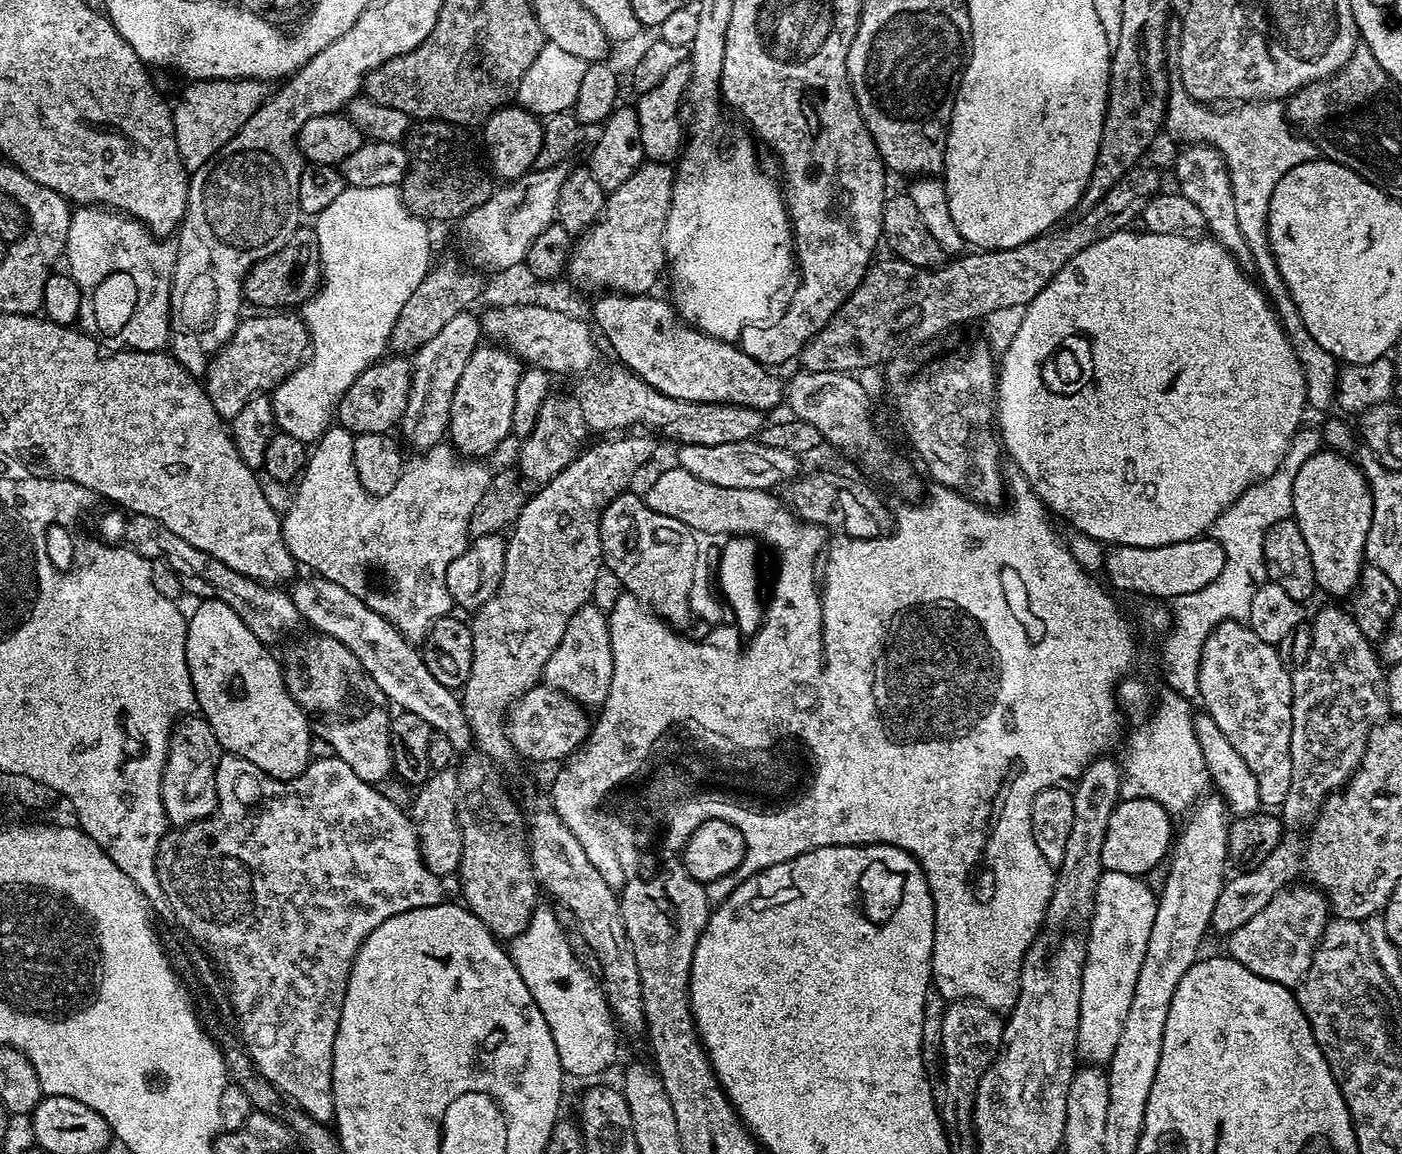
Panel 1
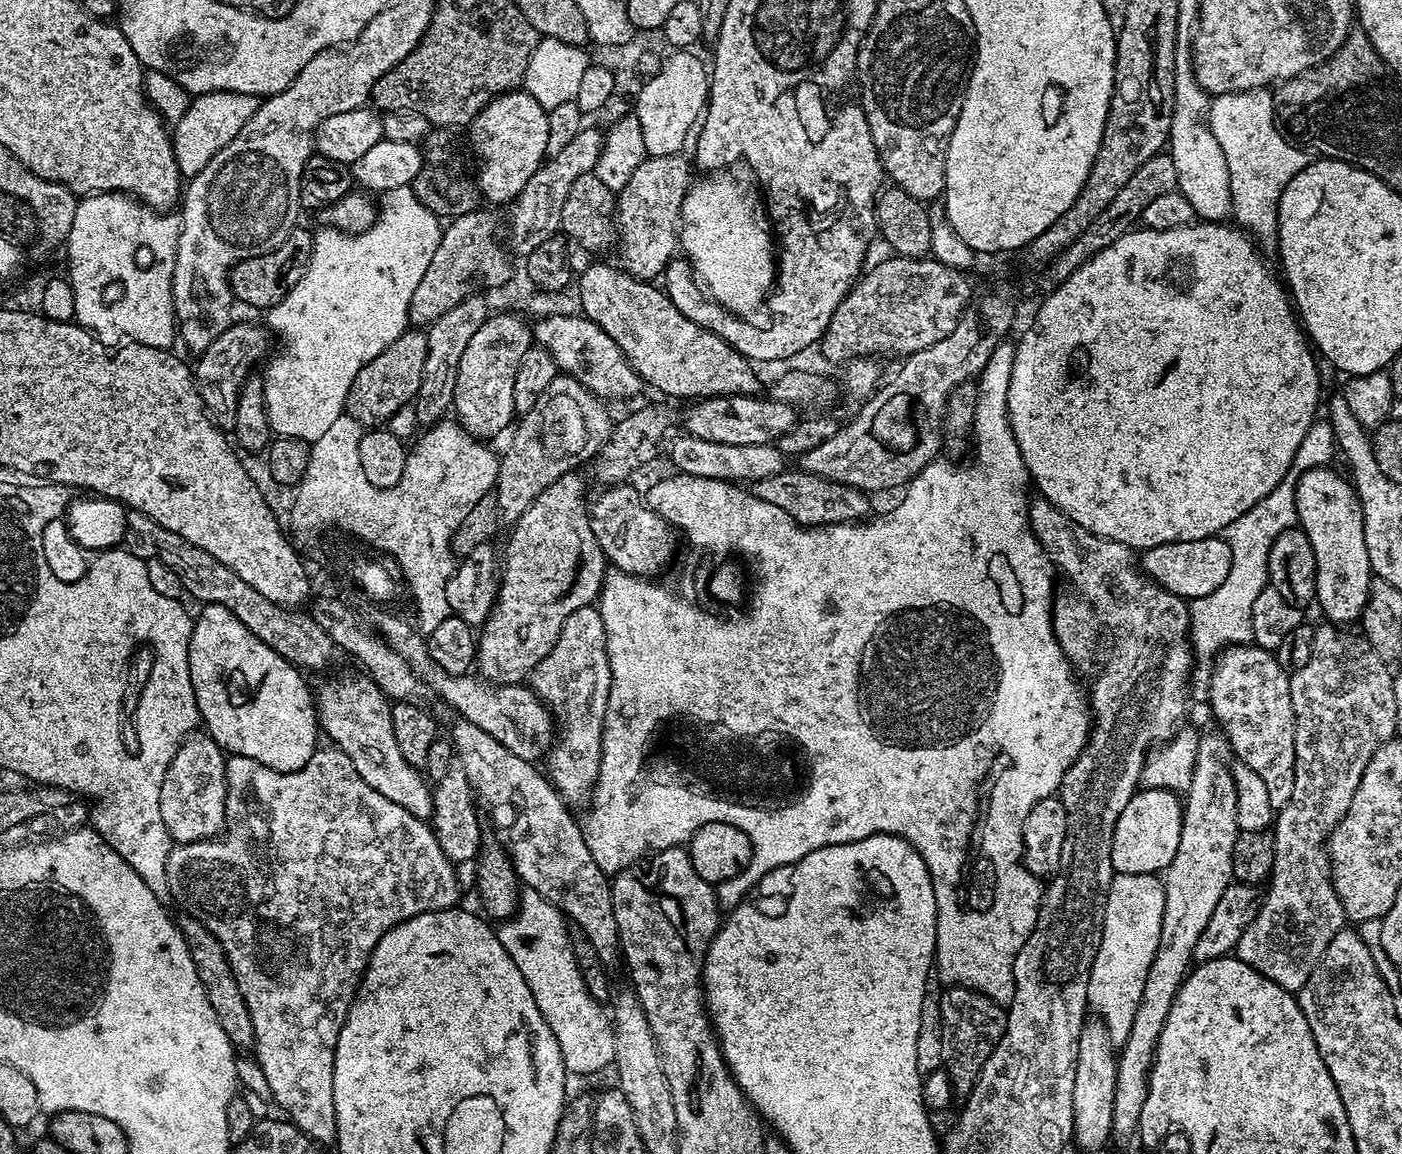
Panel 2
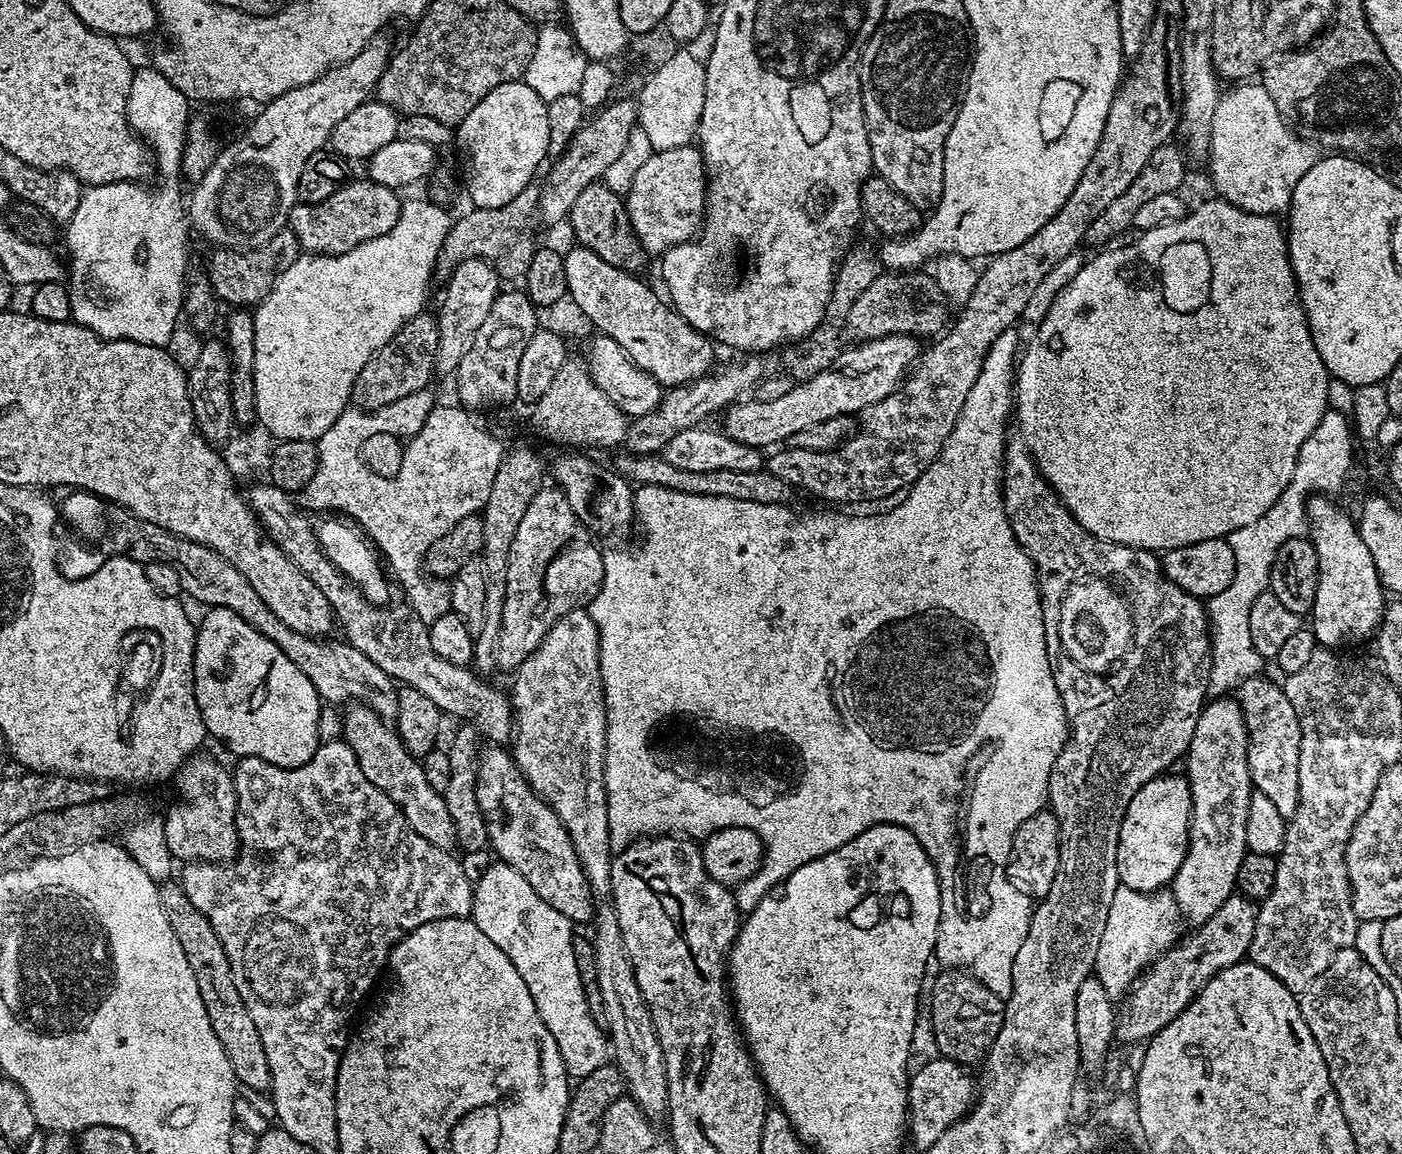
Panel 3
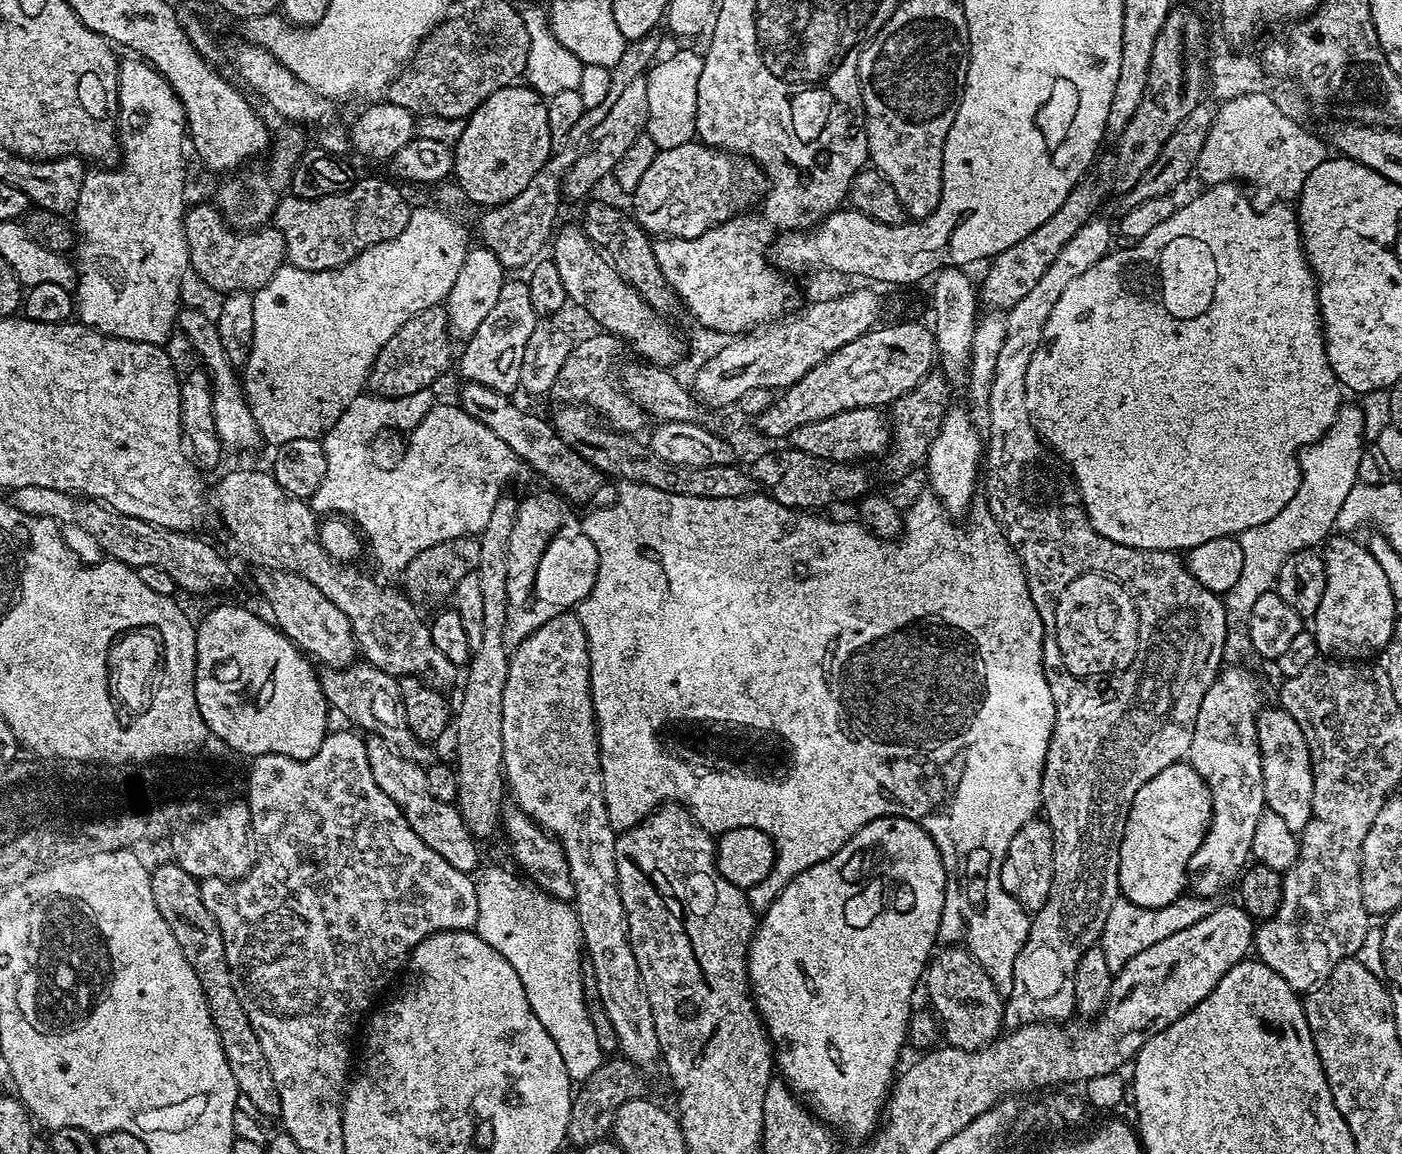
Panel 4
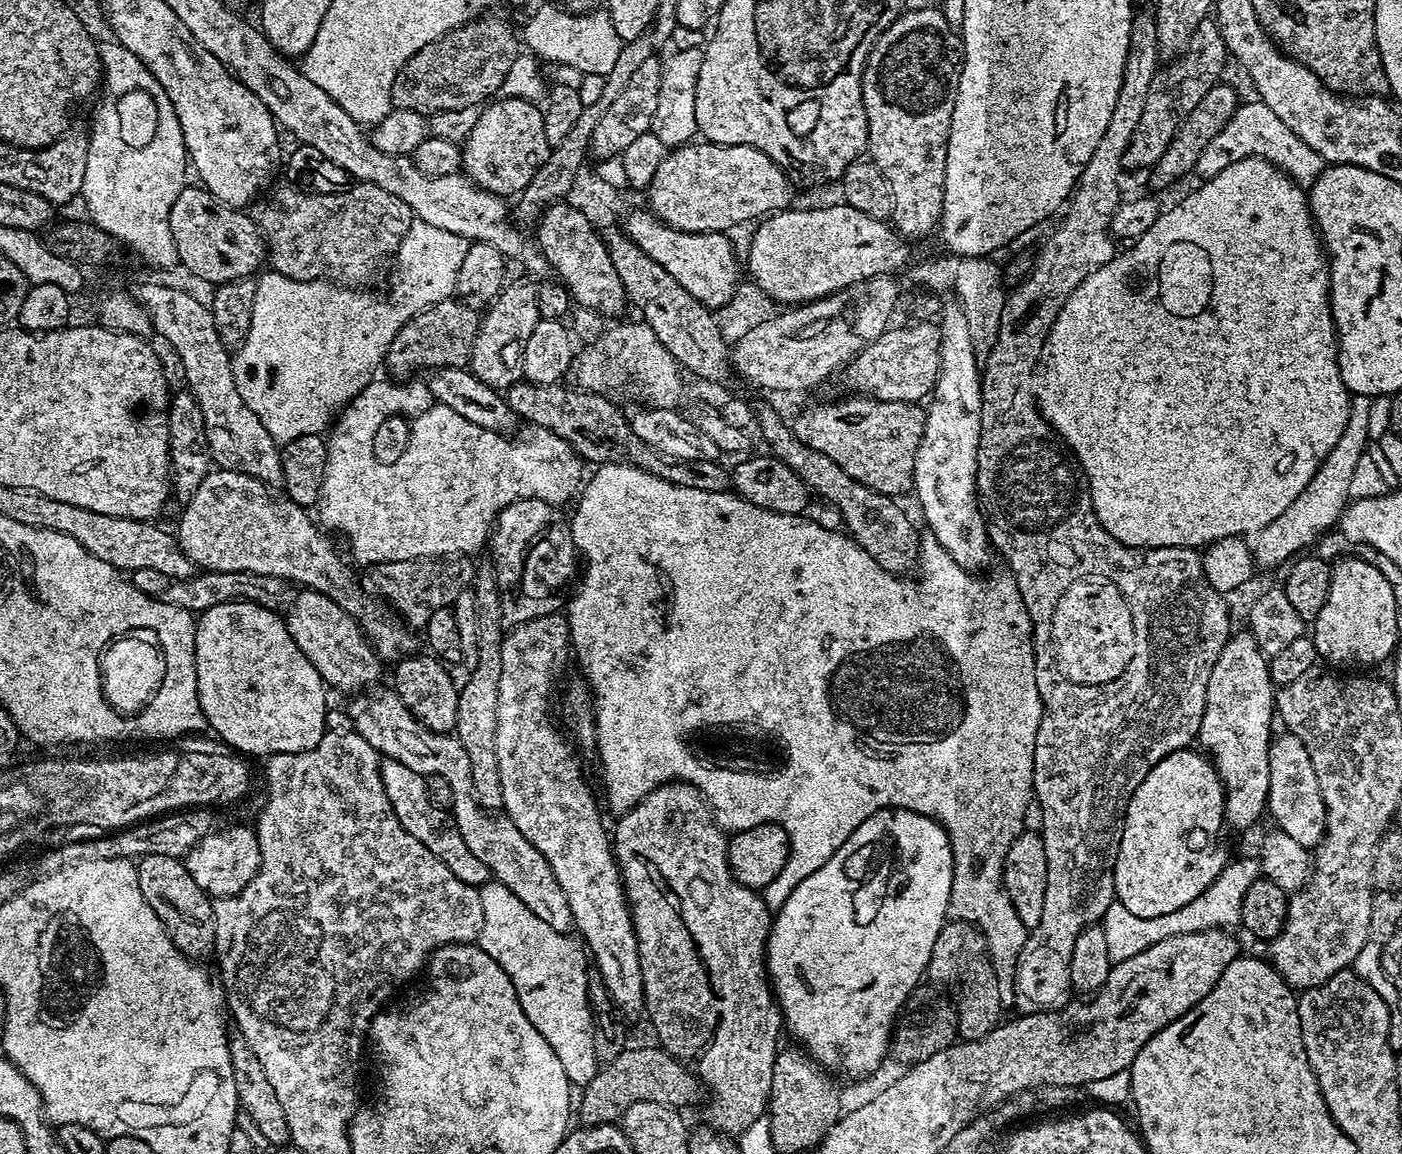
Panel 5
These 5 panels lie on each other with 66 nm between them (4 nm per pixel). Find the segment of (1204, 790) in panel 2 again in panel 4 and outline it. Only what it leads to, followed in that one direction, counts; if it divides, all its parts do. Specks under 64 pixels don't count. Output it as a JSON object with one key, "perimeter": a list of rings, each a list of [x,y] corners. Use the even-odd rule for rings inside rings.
{"perimeter":[[[1244,666],[1228,667],[1225,667],[1209,686],[1202,698],[1202,706],[1198,706],[1198,722],[1194,722],[1194,738],[1190,738],[1190,750],[1186,757],[1187,763],[1200,775],[1202,782],[1206,782],[1212,799],[1212,817],[1202,846],[1198,846],[1191,862],[1191,867],[1200,871],[1194,876],[1195,895],[1205,898],[1215,897],[1214,894],[1219,888],[1226,887],[1231,880],[1233,883],[1244,871],[1252,855],[1254,826],[1258,826],[1258,818],[1266,811],[1262,786],[1262,758],[1256,729],[1256,714],[1262,707],[1260,688],[1256,685],[1255,678],[1246,669],[1240,668]]]}

